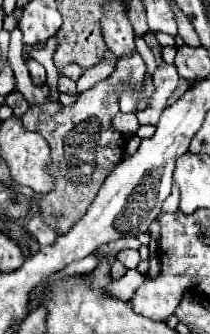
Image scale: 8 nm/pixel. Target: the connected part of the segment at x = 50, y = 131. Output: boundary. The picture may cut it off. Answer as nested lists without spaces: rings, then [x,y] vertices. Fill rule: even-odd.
[[[133,52],[125,58],[119,58],[115,72],[77,96],[75,104],[63,106],[61,102],[47,98],[43,104],[29,106],[29,110],[23,114],[25,128],[39,132],[51,146],[51,174],[55,176],[55,188],[49,194],[43,194],[37,204],[43,220],[55,228],[58,236],[69,232],[69,228],[87,212],[105,178],[123,160],[125,136],[111,124],[111,118],[119,112],[115,88],[121,80],[139,84],[141,78],[145,78],[145,72],[145,60],[139,52]],[[55,216],[59,216],[59,220]]]

